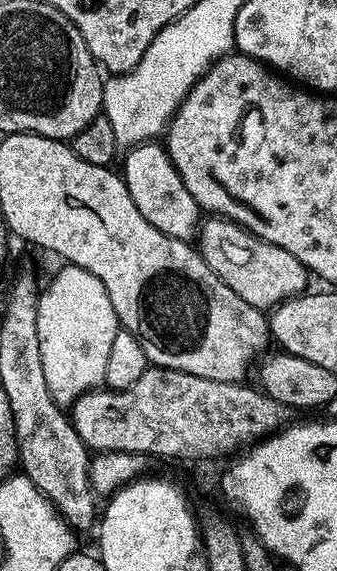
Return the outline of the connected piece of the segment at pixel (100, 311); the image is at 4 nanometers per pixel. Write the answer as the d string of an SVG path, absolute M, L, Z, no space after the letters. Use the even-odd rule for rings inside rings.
M64 264L61 267L61 270L53 276L52 283L48 287L45 285L40 295L40 303L38 304L38 344L42 348L42 372L46 372L46 388L50 388L50 396L61 408L68 408L71 407L73 402L77 402L86 391L95 390L103 383L106 376L106 359L110 356L110 347L112 341L114 341L118 323L114 312L114 304L110 304L110 296L106 292L102 280L98 280L98 276L94 276L90 272L71 264Z

